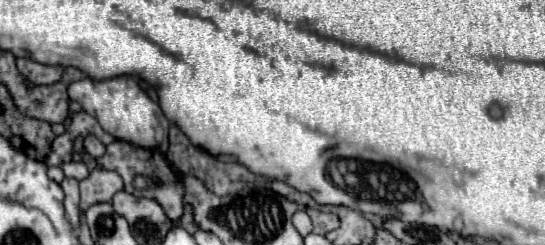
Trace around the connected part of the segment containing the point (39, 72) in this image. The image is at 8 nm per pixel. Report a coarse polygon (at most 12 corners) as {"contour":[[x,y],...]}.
{"contour":[[26,58],[16,64],[34,84],[56,84],[62,66],[44,66]]}

